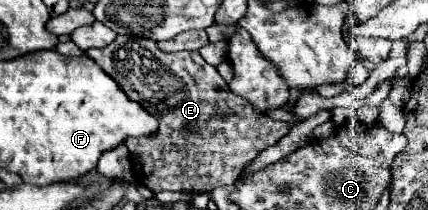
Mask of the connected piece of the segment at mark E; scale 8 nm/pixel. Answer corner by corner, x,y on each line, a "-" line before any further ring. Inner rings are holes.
118,35
110,45
102,49
88,49
88,57
92,57
98,67
108,73
120,89
136,101
144,111
158,119
158,131
146,137
126,137
126,147
132,155
132,171
136,179
148,187
150,191
190,191
190,193
210,193
216,187
232,185
240,171
268,145
274,145
280,137
284,137
292,123
276,121
264,113
258,113
244,97
230,93
228,83
220,77
214,65
206,63
198,51
178,51
164,53
156,41
144,37
128,37
-
152,145
158,147
158,155
152,151

